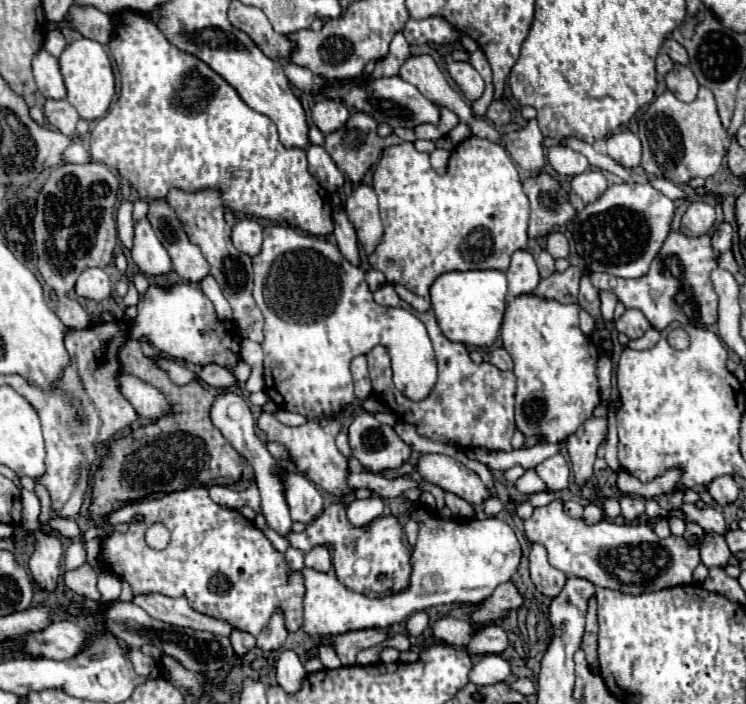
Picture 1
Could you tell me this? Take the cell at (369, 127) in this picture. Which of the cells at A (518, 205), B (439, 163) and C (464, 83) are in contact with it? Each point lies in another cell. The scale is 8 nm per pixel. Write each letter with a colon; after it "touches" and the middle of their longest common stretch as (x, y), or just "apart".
A: touches (381, 155)
B: apart
C: apart

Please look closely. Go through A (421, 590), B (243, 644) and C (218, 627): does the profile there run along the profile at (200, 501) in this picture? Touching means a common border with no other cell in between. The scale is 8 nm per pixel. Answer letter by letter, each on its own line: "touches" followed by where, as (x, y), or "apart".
A: touches (303, 598)
B: touches (246, 631)
C: touches (190, 605)

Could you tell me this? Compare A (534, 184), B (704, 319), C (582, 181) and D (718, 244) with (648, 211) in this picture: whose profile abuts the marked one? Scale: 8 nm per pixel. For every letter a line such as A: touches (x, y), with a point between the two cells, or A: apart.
A: touches (571, 219)
B: touches (641, 275)
C: touches (600, 196)
D: apart

